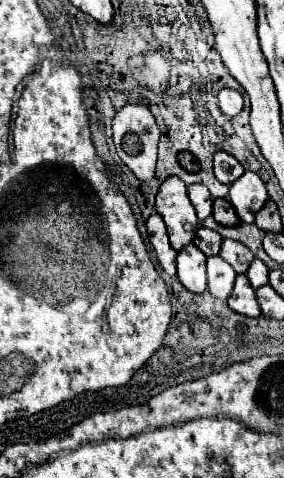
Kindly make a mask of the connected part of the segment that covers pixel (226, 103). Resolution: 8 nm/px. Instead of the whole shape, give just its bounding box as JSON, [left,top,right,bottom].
[218,89,244,117]

